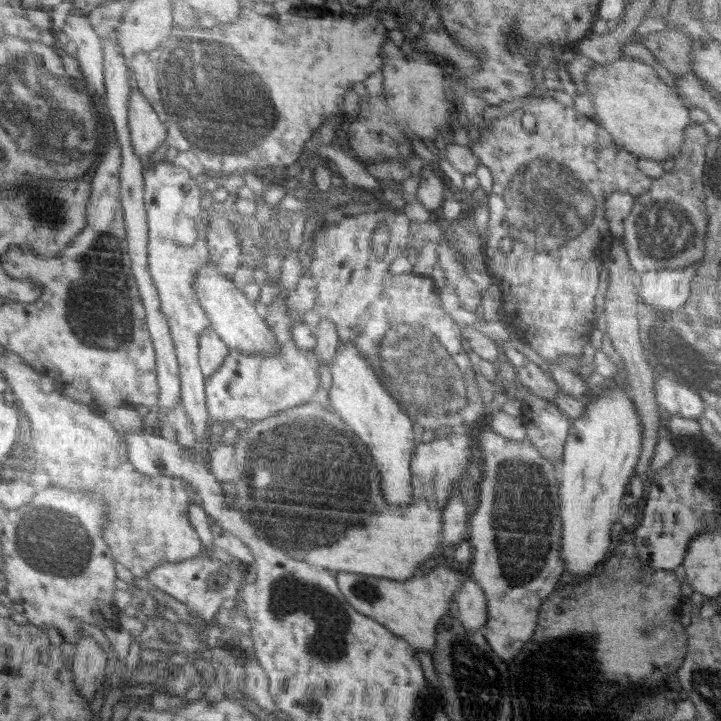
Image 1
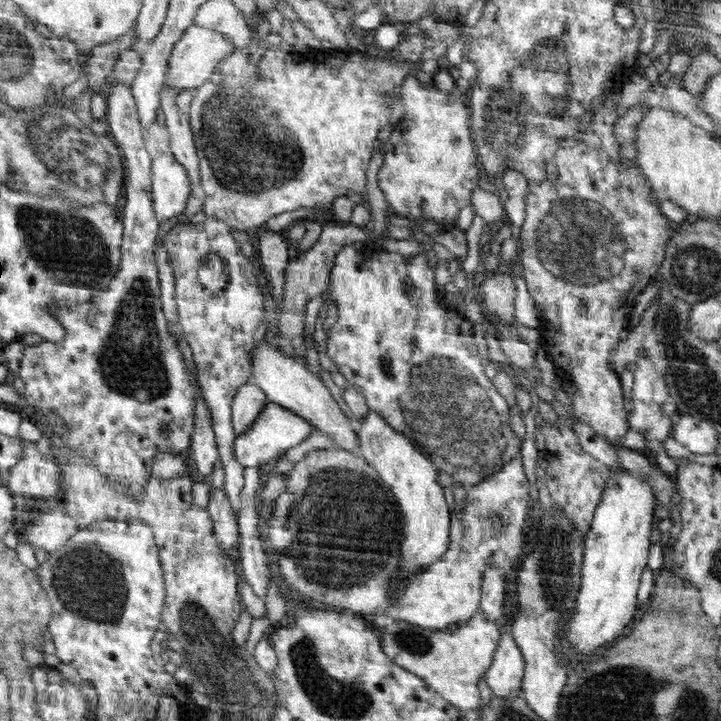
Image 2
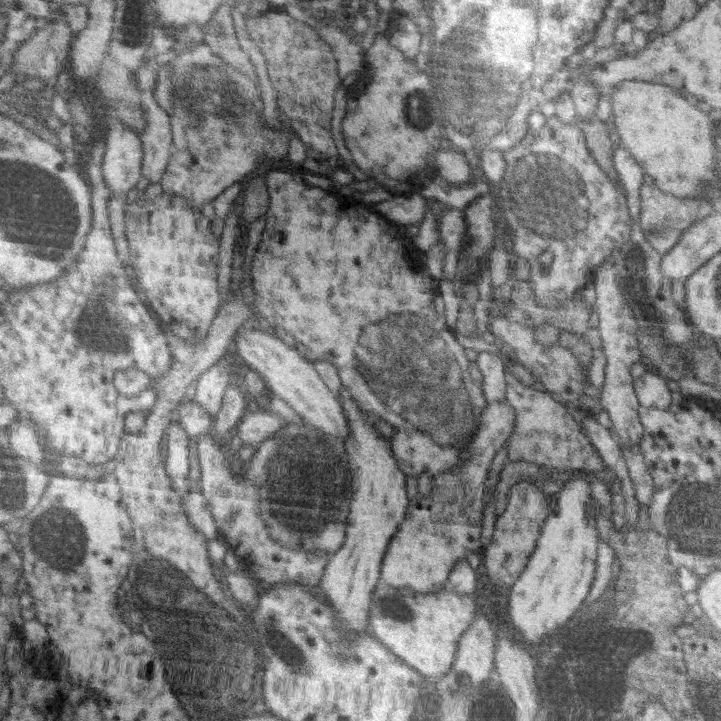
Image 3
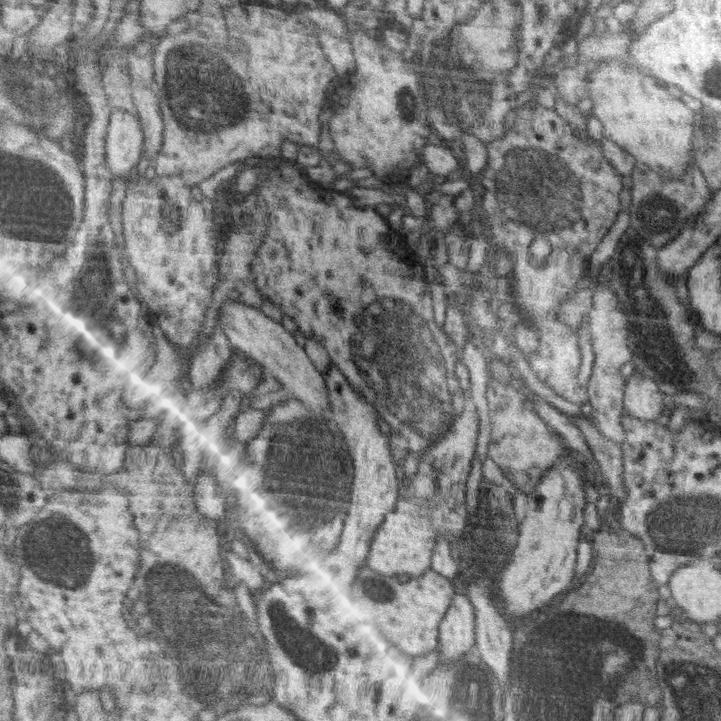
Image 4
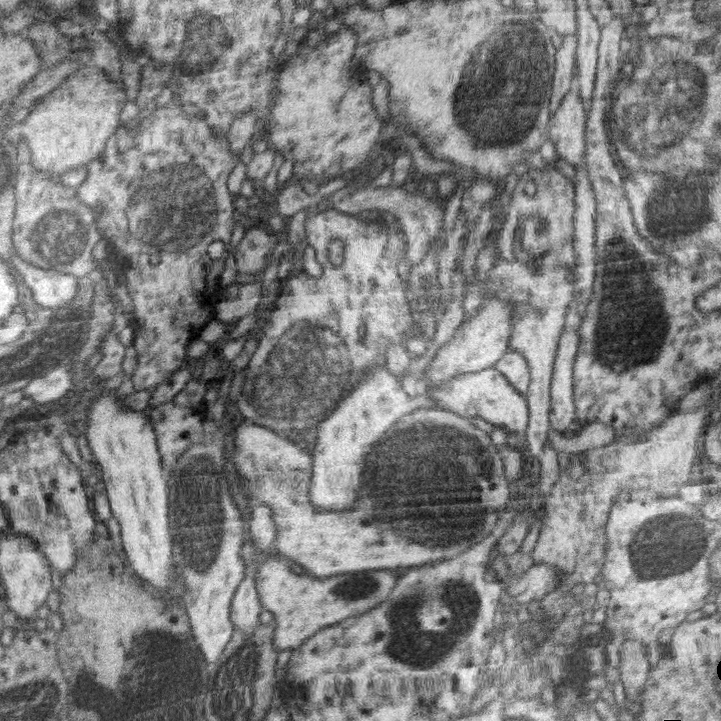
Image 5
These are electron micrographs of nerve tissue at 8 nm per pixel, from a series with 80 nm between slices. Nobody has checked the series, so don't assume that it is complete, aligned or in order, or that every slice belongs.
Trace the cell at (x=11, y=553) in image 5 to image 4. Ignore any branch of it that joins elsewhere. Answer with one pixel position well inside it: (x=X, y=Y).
(x=700, y=590)

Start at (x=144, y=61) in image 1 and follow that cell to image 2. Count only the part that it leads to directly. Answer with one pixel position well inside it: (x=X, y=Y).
(x=179, y=124)

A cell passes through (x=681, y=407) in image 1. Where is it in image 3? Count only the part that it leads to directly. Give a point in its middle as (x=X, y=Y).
(x=652, y=388)

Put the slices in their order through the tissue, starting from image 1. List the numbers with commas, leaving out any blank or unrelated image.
1, 5, 2, 4, 3

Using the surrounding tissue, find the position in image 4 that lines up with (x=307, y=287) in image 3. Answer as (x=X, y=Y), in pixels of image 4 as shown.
(x=294, y=269)

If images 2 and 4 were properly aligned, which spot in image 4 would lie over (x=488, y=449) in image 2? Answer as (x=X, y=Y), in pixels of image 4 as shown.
(x=435, y=405)

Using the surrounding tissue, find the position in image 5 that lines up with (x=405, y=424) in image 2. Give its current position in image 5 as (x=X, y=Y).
(x=353, y=386)

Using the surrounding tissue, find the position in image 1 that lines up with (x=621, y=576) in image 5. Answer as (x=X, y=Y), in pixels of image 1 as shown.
(x=103, y=577)

